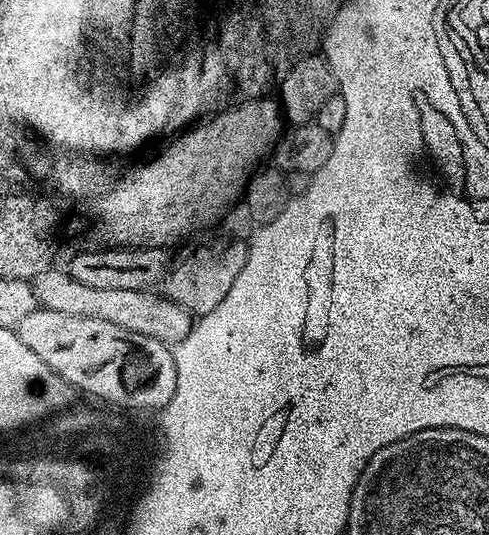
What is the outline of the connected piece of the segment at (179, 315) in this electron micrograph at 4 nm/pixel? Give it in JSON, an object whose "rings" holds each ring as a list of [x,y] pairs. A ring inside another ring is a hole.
{"rings":[[[46,267],[38,271],[33,278],[31,278],[31,284],[33,287],[33,293],[37,297],[37,304],[40,308],[50,309],[51,311],[64,311],[67,315],[79,315],[83,319],[107,319],[107,323],[115,323],[119,327],[123,327],[127,331],[132,333],[142,333],[148,337],[153,337],[155,340],[160,341],[162,345],[166,347],[176,347],[179,342],[183,340],[185,336],[191,331],[195,317],[194,314],[189,313],[179,303],[175,303],[169,297],[162,295],[160,292],[149,293],[153,291],[146,291],[145,289],[116,289],[115,287],[89,287],[87,283],[81,283],[79,279],[72,276],[69,273],[68,268],[61,267],[61,269],[53,269],[54,267]]]}

